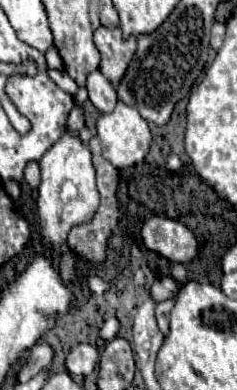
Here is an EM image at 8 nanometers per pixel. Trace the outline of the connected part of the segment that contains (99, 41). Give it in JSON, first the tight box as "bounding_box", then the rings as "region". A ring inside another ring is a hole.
{"bounding_box":[94,27,136,87],"region":[[[98,27],[94,33],[94,45],[102,55],[100,61],[102,75],[112,83],[112,87],[118,87],[136,53],[136,39],[134,37],[124,39],[120,27],[116,29]]]}

